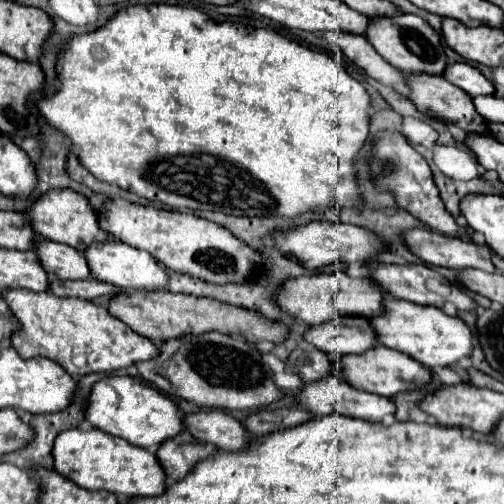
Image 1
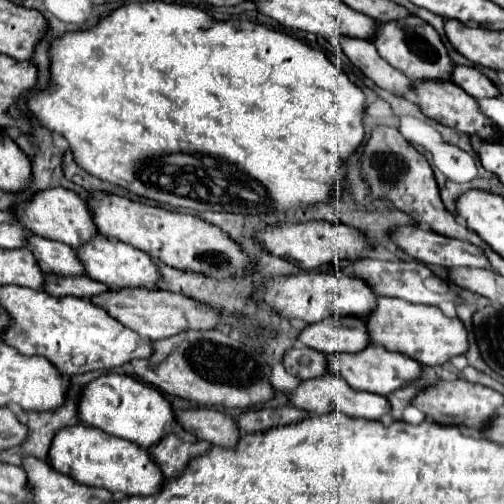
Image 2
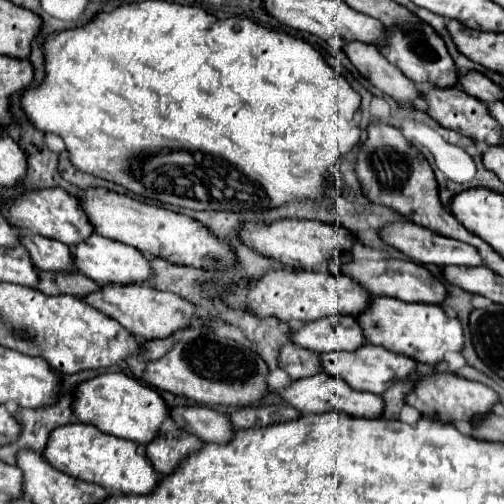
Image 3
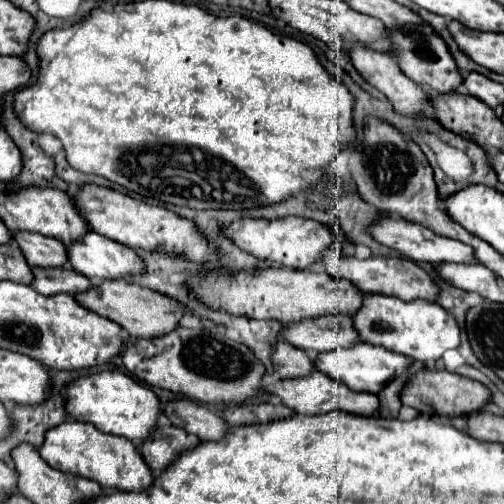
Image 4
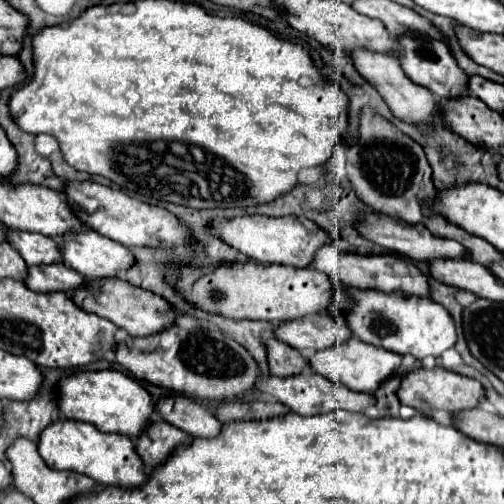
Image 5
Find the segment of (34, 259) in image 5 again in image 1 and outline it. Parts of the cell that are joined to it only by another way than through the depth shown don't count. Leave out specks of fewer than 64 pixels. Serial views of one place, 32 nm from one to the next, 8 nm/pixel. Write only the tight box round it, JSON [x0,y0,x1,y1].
[34,240,90,280]

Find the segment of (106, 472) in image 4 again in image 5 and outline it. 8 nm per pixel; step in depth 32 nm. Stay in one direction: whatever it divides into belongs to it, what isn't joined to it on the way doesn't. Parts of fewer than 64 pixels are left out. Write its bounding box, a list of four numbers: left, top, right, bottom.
[38,420,146,488]

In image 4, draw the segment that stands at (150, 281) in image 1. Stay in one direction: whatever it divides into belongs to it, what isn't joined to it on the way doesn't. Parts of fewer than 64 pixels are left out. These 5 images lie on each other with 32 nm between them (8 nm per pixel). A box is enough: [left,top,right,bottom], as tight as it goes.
[68,230,144,284]

